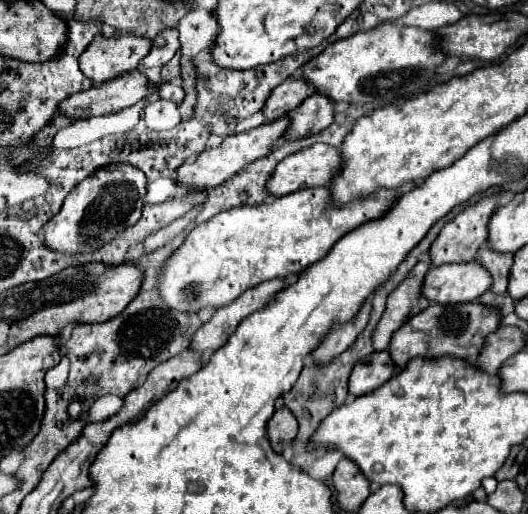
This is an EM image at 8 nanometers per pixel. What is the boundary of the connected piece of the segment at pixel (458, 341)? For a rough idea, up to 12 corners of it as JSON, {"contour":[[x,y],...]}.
{"contour":[[431,304],[391,336],[397,368],[423,356],[473,360],[495,308]]}

